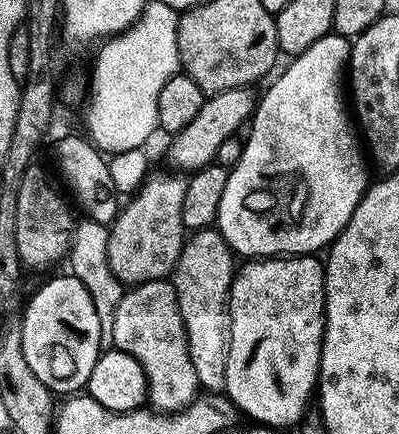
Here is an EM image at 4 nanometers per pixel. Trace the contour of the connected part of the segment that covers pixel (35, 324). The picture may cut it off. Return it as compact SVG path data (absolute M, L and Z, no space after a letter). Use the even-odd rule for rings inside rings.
M57 276L47 281L30 300L28 297L20 327L23 355L35 376L53 394L77 394L88 385L91 370L95 370L97 357L102 353L100 328L91 296L76 277Z

